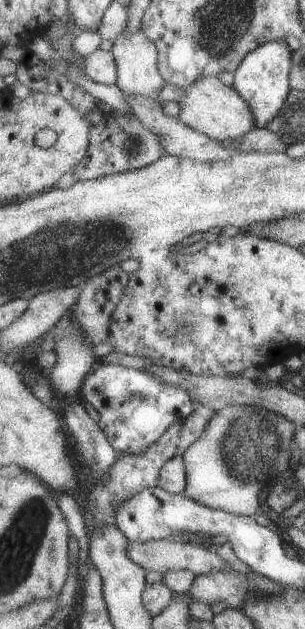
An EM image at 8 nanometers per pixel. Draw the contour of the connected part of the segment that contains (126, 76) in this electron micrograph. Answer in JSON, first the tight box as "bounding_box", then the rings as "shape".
{"bounding_box":[111,27,166,99],"shape":[[[140,27],[137,32],[129,36],[126,31],[113,40],[111,49],[115,55],[118,66],[118,81],[116,85],[128,94],[144,94],[145,96],[157,99],[160,90],[166,85],[164,77],[159,70],[159,49]]]}

